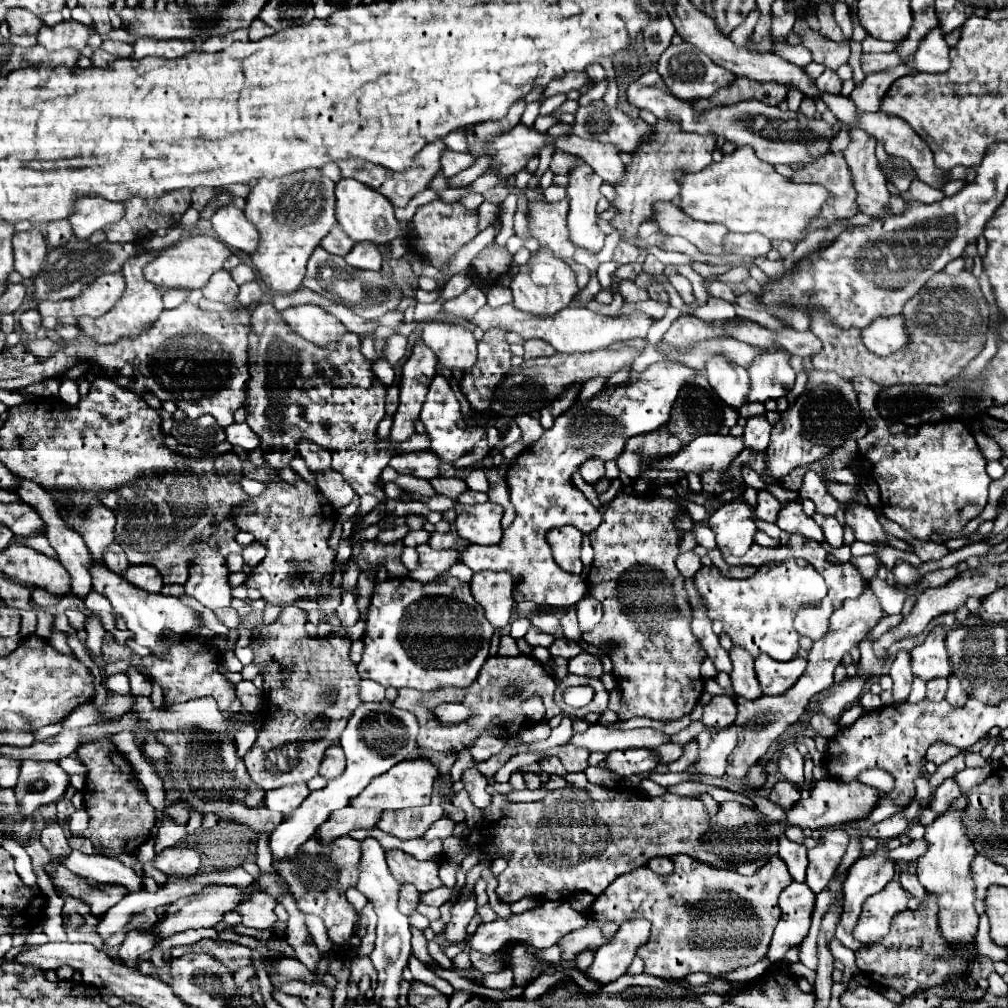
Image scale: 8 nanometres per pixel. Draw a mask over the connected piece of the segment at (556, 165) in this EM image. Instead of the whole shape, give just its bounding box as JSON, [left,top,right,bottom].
[551,151,579,175]

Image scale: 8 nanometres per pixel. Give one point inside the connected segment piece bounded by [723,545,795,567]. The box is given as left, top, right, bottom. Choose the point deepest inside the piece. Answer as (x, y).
(757, 555)

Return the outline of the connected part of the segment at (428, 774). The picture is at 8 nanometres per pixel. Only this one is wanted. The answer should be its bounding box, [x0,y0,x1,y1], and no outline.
[351,759,437,809]

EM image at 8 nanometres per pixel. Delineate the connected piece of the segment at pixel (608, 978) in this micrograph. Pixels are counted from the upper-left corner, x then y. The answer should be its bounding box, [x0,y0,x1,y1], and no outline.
[585,919,651,985]

